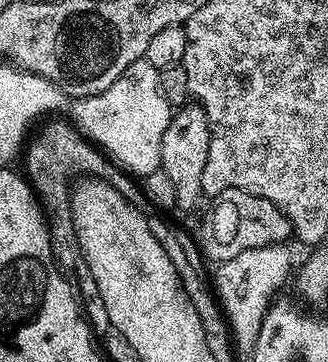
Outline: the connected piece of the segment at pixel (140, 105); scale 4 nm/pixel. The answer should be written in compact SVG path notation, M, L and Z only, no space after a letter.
M146 59L133 63L113 87L92 97L76 97L70 104L71 124L128 174L144 179L160 168L161 135L169 127L173 107L159 90L158 69Z

